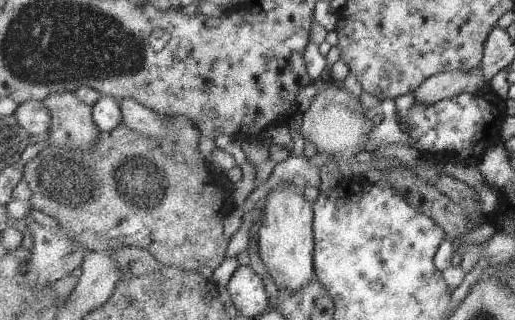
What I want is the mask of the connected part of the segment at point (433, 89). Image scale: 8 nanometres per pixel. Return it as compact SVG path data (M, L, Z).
M481 67L474 72L462 74L461 72L449 72L431 76L413 92L413 102L409 110L414 110L418 104L430 108L442 100L456 98L462 93L475 92L485 84Z

